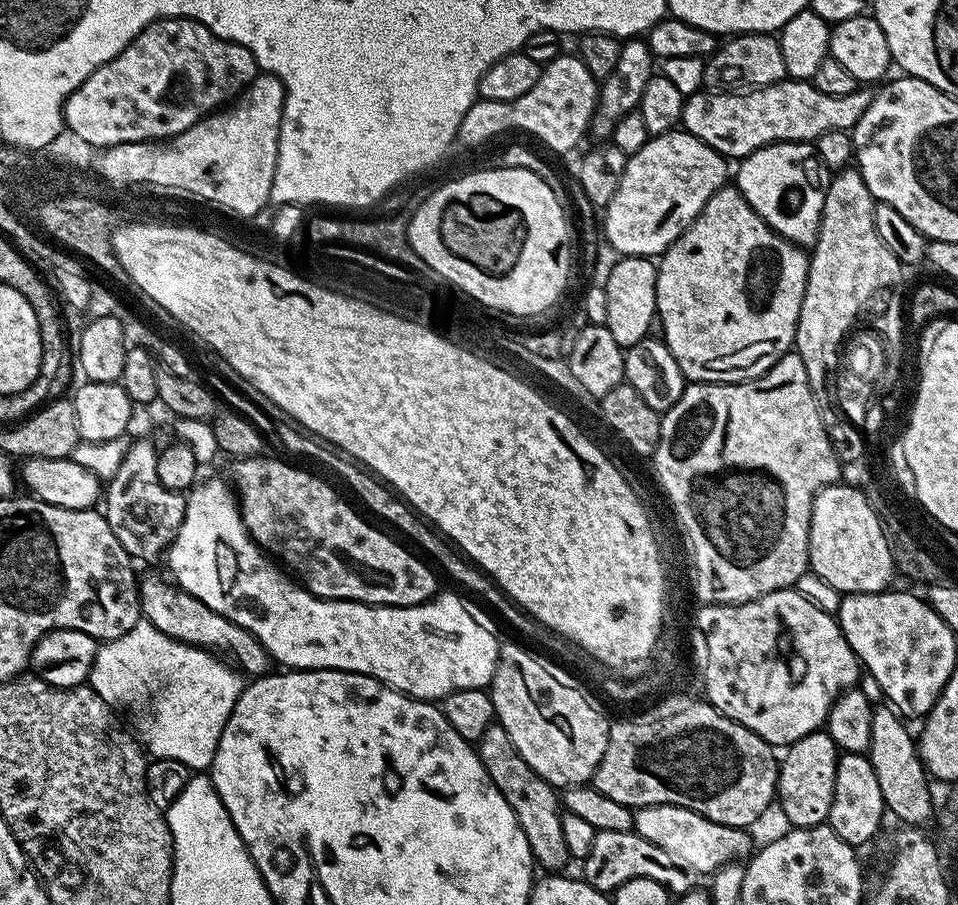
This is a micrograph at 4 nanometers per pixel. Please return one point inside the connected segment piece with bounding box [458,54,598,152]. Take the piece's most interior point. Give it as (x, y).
(559, 110)

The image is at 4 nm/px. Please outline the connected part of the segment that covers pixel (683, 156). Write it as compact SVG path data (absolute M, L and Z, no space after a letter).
M673 130L671 132L663 132L660 136L654 136L648 139L646 143L642 146L642 150L638 150L633 154L633 156L628 157L626 162L626 170L622 174L622 182L618 186L618 190L614 190L614 198L610 198L608 207L603 209L602 212L602 236L610 247L616 251L616 254L620 256L646 256L649 258L659 257L663 252L665 252L670 245L675 242L684 232L690 227L694 221L696 221L697 216L700 215L702 206L706 206L706 202L711 196L718 191L718 189L725 187L727 178L730 176L730 168L728 172L729 161L725 157L721 156L720 153L716 152L710 146L706 146L706 142L702 142L698 138L694 138L694 134L683 130Z

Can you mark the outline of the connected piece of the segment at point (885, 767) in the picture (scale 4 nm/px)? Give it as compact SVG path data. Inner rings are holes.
M877 707L870 722L870 746L866 755L874 766L874 774L878 774L885 809L891 815L893 812L901 820L901 825L924 826L932 816L932 792L928 789L930 777L920 761L917 741L903 723L907 724L891 707Z

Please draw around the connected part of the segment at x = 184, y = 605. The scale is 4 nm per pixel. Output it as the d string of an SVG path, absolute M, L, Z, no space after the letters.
M141 575L138 587L143 619L150 621L158 630L162 630L162 634L179 640L182 644L193 644L199 648L207 648L217 654L223 654L241 673L247 674L249 677L263 676L269 671L269 654L262 646L262 642L258 642L258 638L254 638L254 634L250 634L242 626L230 622L230 618L210 610L210 606L206 606L206 602L198 602L198 598L194 598L194 594L182 590L171 579L163 580L160 576Z

